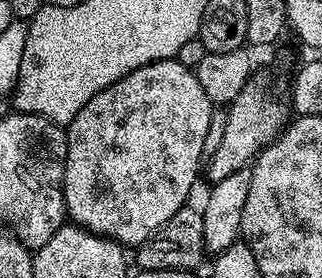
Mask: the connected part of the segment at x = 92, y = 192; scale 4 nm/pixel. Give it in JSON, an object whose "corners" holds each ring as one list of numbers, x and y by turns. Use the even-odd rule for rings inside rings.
{"corners":[[166,58,153,64,145,64,133,72,129,72,123,78,117,79,113,84,109,84,109,88,97,92,97,96,93,96,93,100,89,100,89,104,85,104,85,108,81,108,81,112,77,112,77,116,73,116,73,120,65,128,67,159,63,177,63,195,65,196,67,218,76,226,83,226,86,230,91,230,103,238,112,238,114,242,124,248,138,248,145,240,149,240,149,236,153,236,153,232,157,232,157,228,161,228,161,224,165,224,165,220,169,220,169,216,173,216,173,212,188,205,190,198,187,197,190,196,191,189,195,186,195,177,198,174,200,177,201,174,201,163,205,158,203,152,205,132,209,132,212,109,213,104,209,100,209,96,205,96,201,84,197,84,194,69,177,62,175,58]]}

